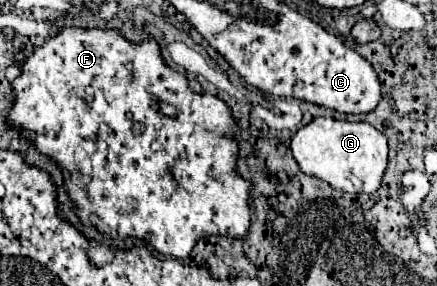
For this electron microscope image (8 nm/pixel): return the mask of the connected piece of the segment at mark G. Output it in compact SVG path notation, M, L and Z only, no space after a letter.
M313 118L291 138L291 154L303 174L319 178L349 194L373 194L381 186L387 168L387 138L369 122L349 122L335 118Z

